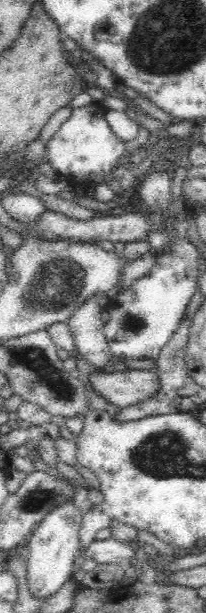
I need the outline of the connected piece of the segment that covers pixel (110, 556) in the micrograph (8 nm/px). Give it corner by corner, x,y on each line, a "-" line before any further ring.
114,538
94,540
83,551
84,559
92,558
97,564
123,564
127,566
136,552
128,542
120,542

